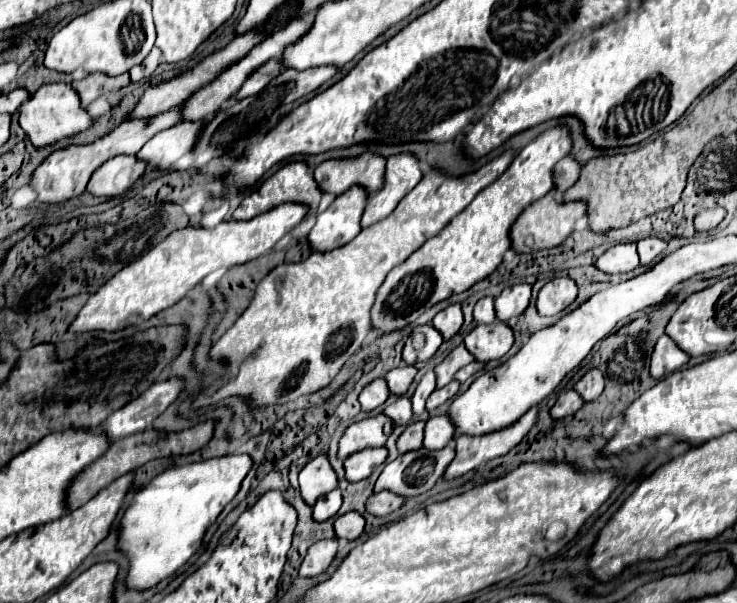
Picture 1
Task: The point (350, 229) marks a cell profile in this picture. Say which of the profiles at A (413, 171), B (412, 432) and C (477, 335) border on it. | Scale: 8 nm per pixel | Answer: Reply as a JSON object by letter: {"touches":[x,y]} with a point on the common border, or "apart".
{"A":{"touches":[363,211]},"B":"apart","C":"apart"}

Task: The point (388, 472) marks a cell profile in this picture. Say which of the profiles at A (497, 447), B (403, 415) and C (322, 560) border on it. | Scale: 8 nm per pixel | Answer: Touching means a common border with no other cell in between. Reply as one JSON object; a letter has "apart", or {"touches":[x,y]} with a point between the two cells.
{"A":{"touches":[450,462]},"B":"apart","C":"apart"}

